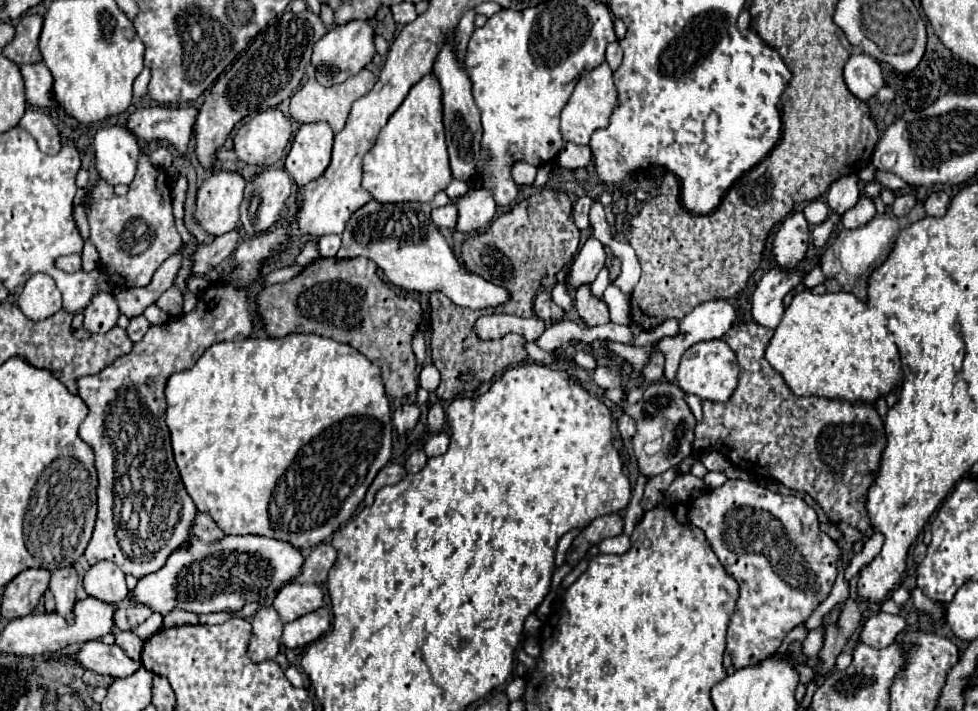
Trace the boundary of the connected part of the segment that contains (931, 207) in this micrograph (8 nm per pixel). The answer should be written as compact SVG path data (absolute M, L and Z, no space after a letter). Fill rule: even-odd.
M942 191L942 193L932 193L932 195L926 199L926 203L924 203L926 213L928 213L930 217L942 217L942 215L946 213L948 205L950 205L950 197L948 197L944 191Z

